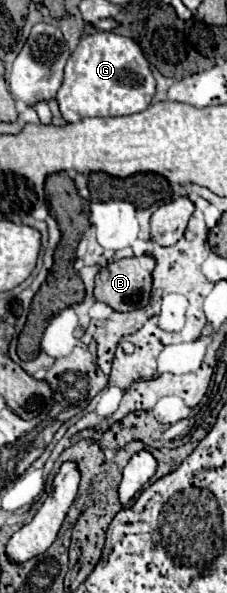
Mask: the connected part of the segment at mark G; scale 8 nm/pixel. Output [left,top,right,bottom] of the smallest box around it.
[58,32,156,122]

